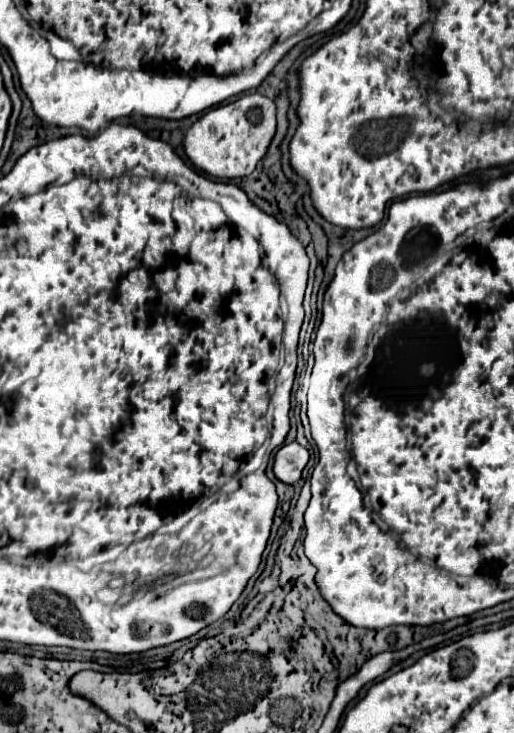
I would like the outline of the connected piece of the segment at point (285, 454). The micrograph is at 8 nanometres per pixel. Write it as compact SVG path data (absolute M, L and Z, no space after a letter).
M298 442L286 444L276 454L274 476L284 484L296 484L306 464L308 464L308 450Z

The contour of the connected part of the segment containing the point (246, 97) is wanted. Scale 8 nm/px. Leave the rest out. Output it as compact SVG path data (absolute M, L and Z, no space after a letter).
M242 94L236 102L208 110L184 136L190 162L214 178L242 178L254 172L276 134L276 106L262 94Z

